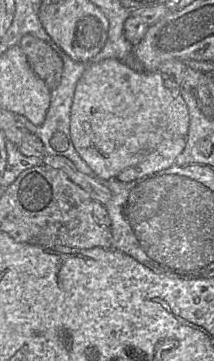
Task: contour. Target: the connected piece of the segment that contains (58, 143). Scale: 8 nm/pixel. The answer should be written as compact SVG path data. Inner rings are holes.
M61 53L63 57L63 72L59 85L51 91L51 103L46 114L46 119L42 125L31 125L25 123L25 127L33 134L37 135L43 142L46 155L61 155L70 159L74 165L83 173L94 176L87 163L76 151L70 135L71 108L77 84L89 67L89 62L79 62L71 59L66 53Z

